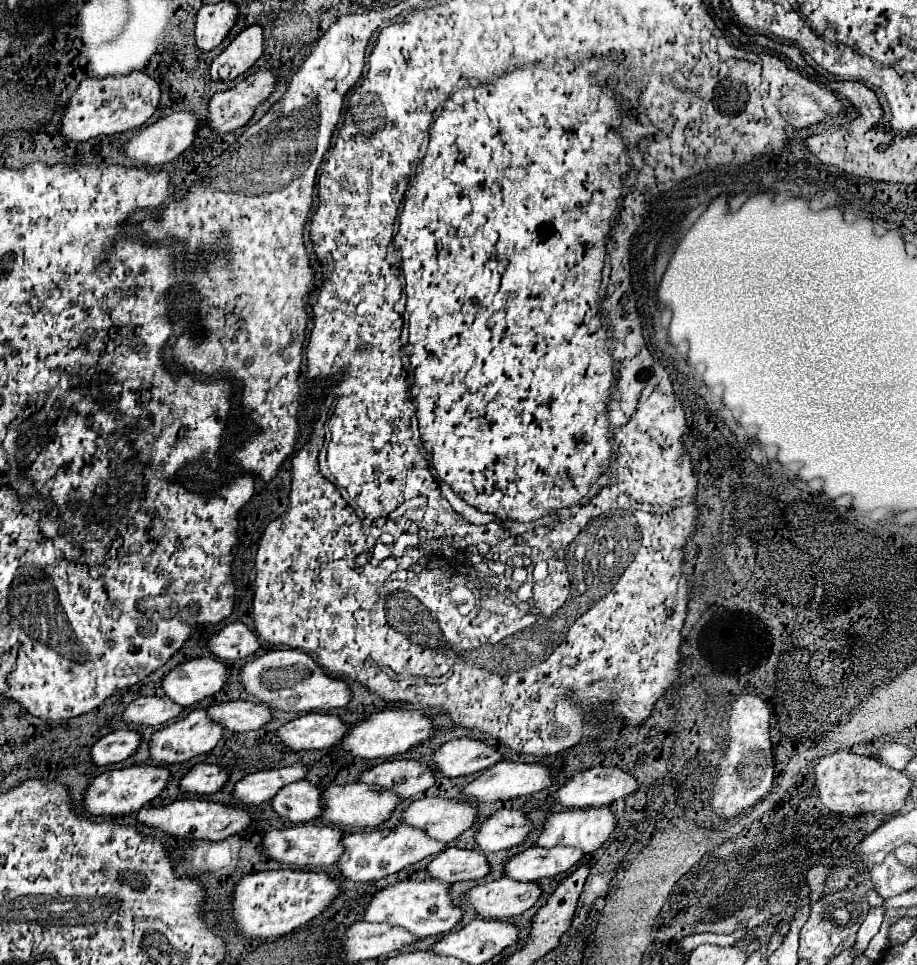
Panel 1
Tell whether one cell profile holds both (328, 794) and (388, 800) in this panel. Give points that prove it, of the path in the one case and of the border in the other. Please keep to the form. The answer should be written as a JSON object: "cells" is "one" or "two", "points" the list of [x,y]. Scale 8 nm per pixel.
{"cells":"one","points":[[387,801]]}

